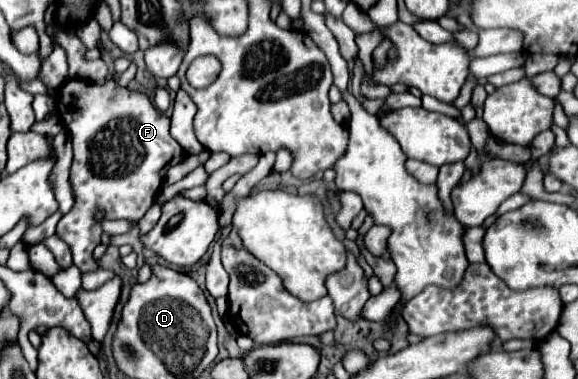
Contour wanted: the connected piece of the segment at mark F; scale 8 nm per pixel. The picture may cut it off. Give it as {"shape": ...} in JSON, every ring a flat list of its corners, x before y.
{"shape":[[69,79,57,93,57,111,63,119,65,129,73,137,73,165,71,165,71,189,75,205,57,223,57,237,61,237,73,253,73,263,81,271,95,271,97,263,93,259,93,249,101,243,102,229,93,221,95,207,105,209,105,219,131,219,139,221,145,211,155,203,155,195,163,185,169,167,181,163,187,153,169,133,169,117,159,113,145,93,131,93,127,89,115,87,115,81,105,85,85,83]]}

